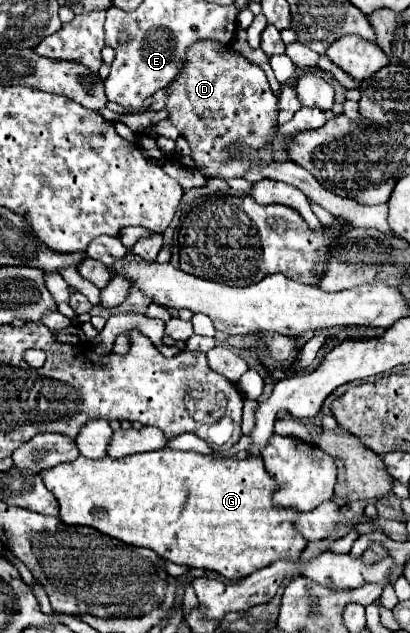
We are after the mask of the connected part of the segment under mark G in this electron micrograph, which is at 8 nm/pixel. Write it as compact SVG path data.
M162 448L120 460L112 460L108 456L90 460L80 456L70 464L58 464L44 470L40 476L60 502L60 520L64 524L92 526L120 542L150 548L174 564L214 570L228 580L250 576L276 560L298 560L308 546L308 540L296 532L298 510L276 508L272 504L276 482L268 476L262 456L248 456L240 460Z

